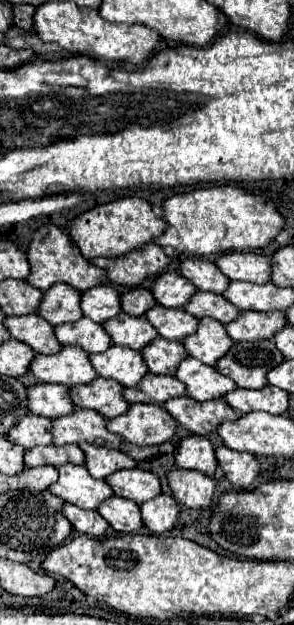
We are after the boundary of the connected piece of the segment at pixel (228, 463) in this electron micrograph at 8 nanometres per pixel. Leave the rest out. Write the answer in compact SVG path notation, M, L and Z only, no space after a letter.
M222 446L216 450L216 458L224 476L232 482L236 490L246 490L260 474L258 460L248 452L236 452Z

